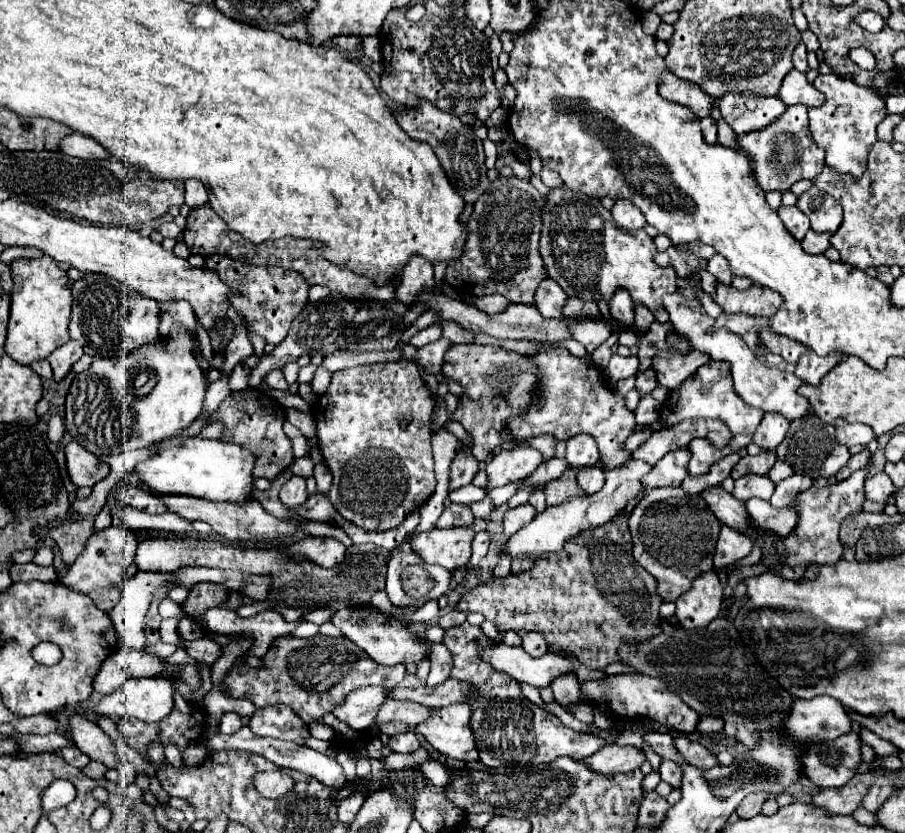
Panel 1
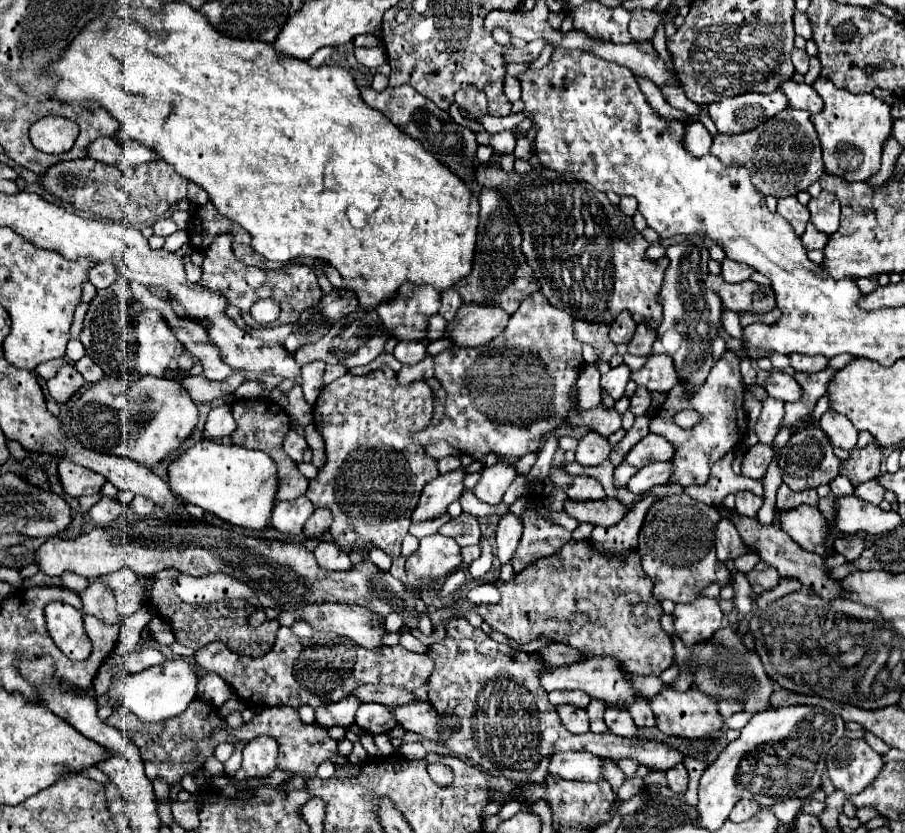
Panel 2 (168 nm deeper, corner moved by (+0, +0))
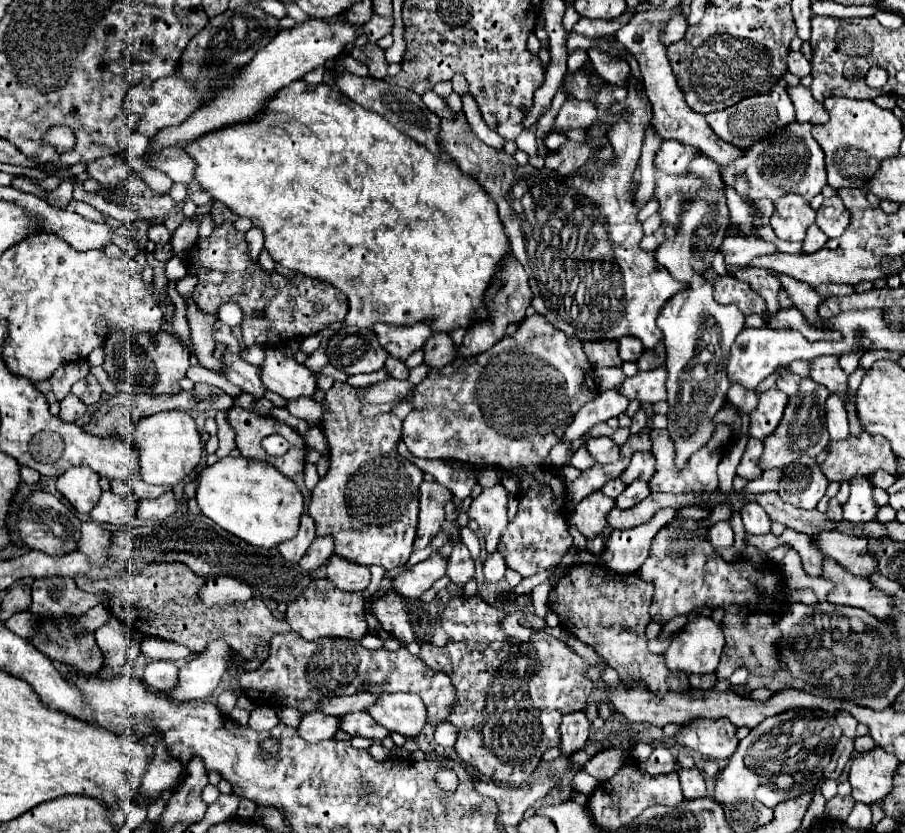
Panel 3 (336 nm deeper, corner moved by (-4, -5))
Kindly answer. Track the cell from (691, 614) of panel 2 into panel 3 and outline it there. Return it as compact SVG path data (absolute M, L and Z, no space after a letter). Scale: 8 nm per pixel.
M698 616L686 624L684 632L670 642L664 660L672 672L712 674L724 650L722 628L708 616Z

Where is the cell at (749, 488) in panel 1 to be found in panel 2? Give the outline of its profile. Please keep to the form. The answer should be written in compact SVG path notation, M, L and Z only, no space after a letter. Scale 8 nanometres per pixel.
M750 491L736 493L736 511L746 517L754 517L762 507L764 499L760 495L750 495Z

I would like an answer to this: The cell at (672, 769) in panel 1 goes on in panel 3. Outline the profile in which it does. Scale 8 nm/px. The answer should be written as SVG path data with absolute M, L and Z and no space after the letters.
M688 768L688 770L680 770L680 784L682 784L682 792L688 800L694 798L704 798L706 796L706 784L704 784L704 776L698 768Z

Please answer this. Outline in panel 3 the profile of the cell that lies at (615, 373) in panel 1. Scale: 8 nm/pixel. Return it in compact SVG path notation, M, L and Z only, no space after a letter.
M614 390L600 392L592 402L584 404L578 414L574 416L572 424L566 428L564 440L568 438L582 438L594 424L606 422L612 416L620 416L628 408L628 398L622 398L622 394Z

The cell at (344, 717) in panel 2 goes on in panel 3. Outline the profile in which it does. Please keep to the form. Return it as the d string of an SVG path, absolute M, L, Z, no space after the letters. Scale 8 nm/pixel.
M316 710L316 712L302 714L302 720L298 724L298 734L306 742L314 744L314 742L322 742L326 738L332 738L336 734L336 726L338 726L338 718Z

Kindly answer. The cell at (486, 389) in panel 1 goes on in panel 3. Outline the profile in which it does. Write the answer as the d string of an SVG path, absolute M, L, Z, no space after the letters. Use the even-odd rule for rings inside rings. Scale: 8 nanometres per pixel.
M530 314L522 320L522 326L512 336L502 338L488 352L474 358L458 358L446 368L430 370L414 392L408 394L408 402L412 402L414 408L404 418L402 440L414 456L424 454L422 458L436 458L432 454L448 454L452 460L472 464L476 468L502 466L502 470L516 472L520 478L520 518L510 520L504 528L498 552L502 552L508 568L520 572L522 576L532 576L540 570L554 570L572 546L572 536L568 530L570 526L564 512L566 488L564 482L560 482L560 478L546 468L546 458L552 446L564 436L574 414L586 402L594 400L596 394L594 372L588 356L582 350L582 342L568 338L564 332L550 326L542 316ZM552 354L562 356L562 370L540 368L540 358Z

